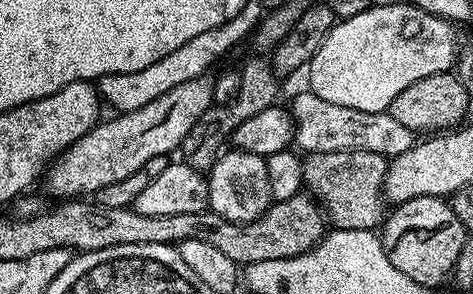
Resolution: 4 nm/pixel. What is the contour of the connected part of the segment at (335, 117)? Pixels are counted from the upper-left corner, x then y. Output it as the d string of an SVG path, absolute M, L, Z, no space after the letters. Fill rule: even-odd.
M303 93L293 100L292 106L290 105L290 115L295 145L305 155L361 150L383 154L391 160L409 150L414 144L414 131L406 124L398 124L398 120L394 120L390 113L358 112L358 108L342 108L342 104L330 104L330 100L322 100L322 96L317 94Z

